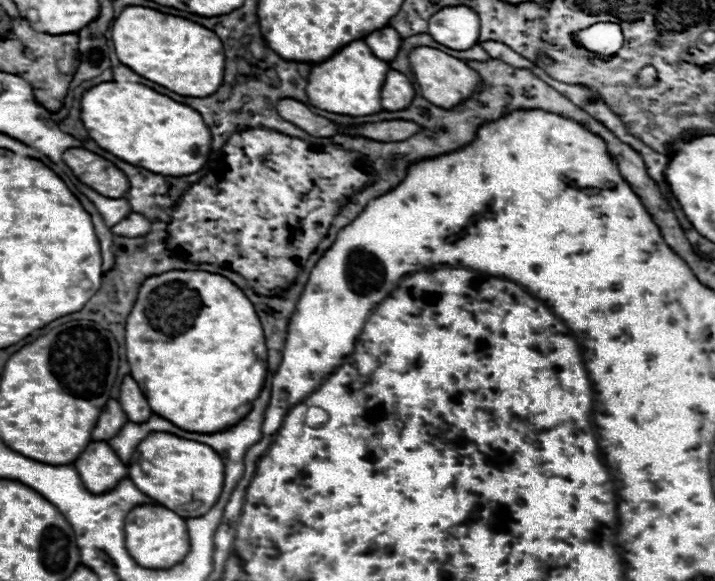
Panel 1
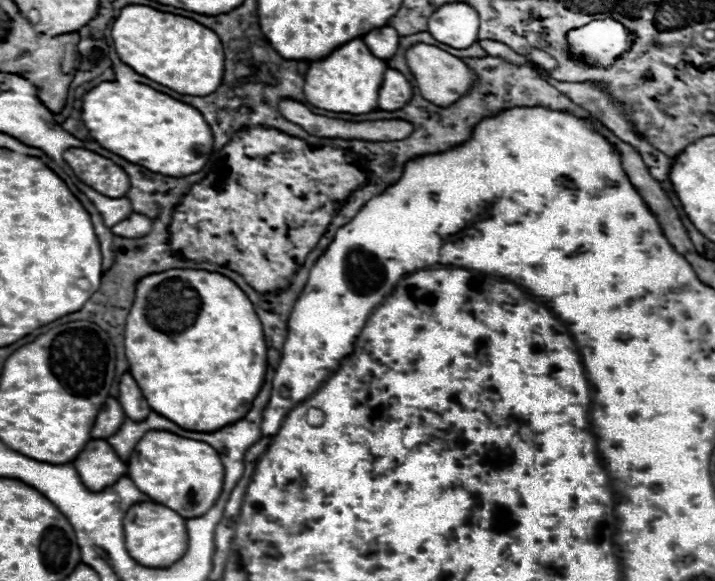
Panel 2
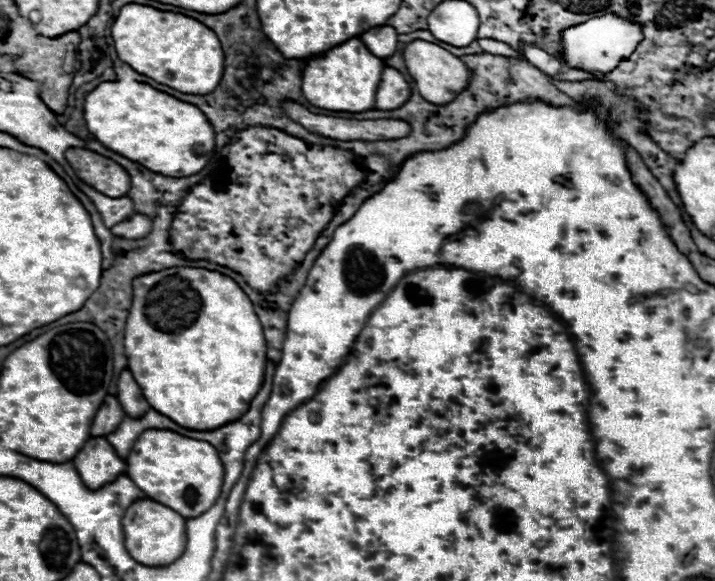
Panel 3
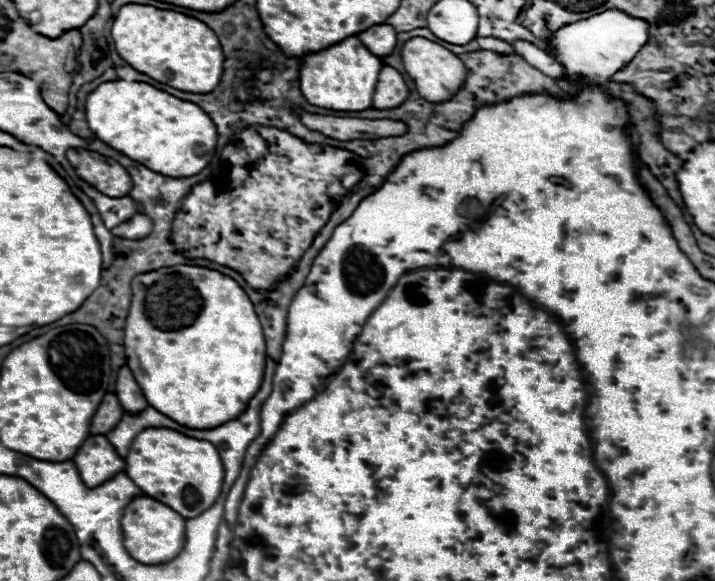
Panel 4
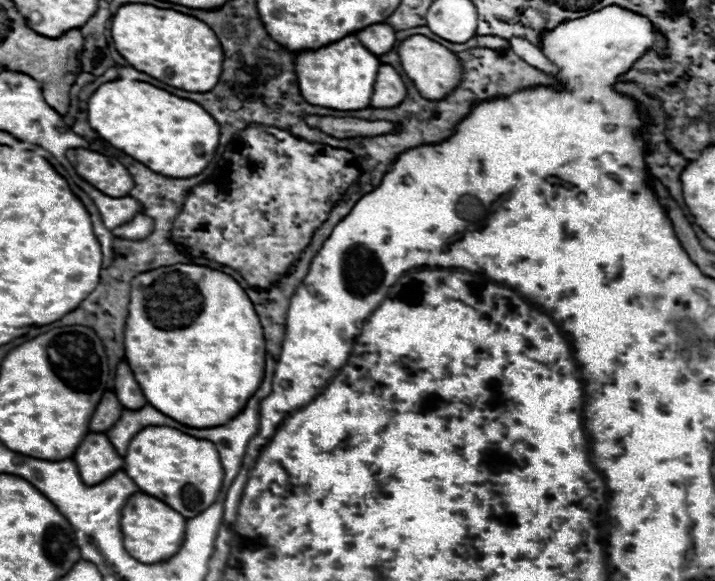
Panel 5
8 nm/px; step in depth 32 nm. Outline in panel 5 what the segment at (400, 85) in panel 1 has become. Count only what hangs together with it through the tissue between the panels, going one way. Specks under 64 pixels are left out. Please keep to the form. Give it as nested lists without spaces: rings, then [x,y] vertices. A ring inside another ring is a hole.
[[[380,64],[370,106],[396,106],[396,102],[404,100],[404,94],[406,94],[406,86],[400,74],[390,64]]]

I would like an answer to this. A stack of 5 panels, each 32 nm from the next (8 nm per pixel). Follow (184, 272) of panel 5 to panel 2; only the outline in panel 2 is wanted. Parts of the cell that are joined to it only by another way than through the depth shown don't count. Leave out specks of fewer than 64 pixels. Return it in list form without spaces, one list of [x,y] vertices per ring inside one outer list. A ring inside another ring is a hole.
[[[172,268],[172,270],[164,270],[158,274],[148,274],[144,278],[140,278],[136,282],[136,296],[134,296],[134,304],[130,308],[128,320],[126,320],[126,332],[124,332],[124,346],[126,346],[126,358],[130,364],[130,374],[134,376],[134,380],[138,382],[144,398],[148,400],[150,408],[154,412],[158,412],[160,416],[176,422],[180,428],[184,430],[200,430],[200,432],[208,432],[208,430],[218,430],[220,426],[228,426],[230,422],[238,422],[252,406],[252,398],[256,398],[256,394],[260,392],[260,386],[264,384],[264,376],[266,376],[266,368],[268,368],[268,360],[266,360],[266,340],[262,334],[262,324],[254,312],[252,302],[248,300],[248,296],[238,288],[236,282],[232,282],[230,278],[218,274],[218,272],[208,272],[208,270],[194,270],[194,268]]]

